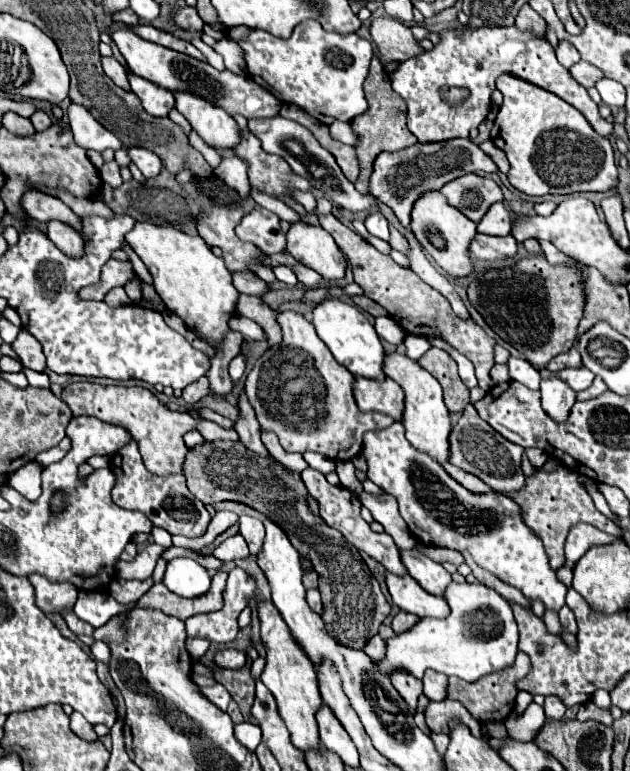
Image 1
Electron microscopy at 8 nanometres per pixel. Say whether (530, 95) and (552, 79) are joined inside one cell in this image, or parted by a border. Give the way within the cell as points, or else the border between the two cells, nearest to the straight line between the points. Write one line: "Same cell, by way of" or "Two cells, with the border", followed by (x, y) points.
Two cells, with the border (512, 75), (520, 77), (530, 84), (535, 84), (538, 88), (553, 92), (558, 98), (568, 102)

